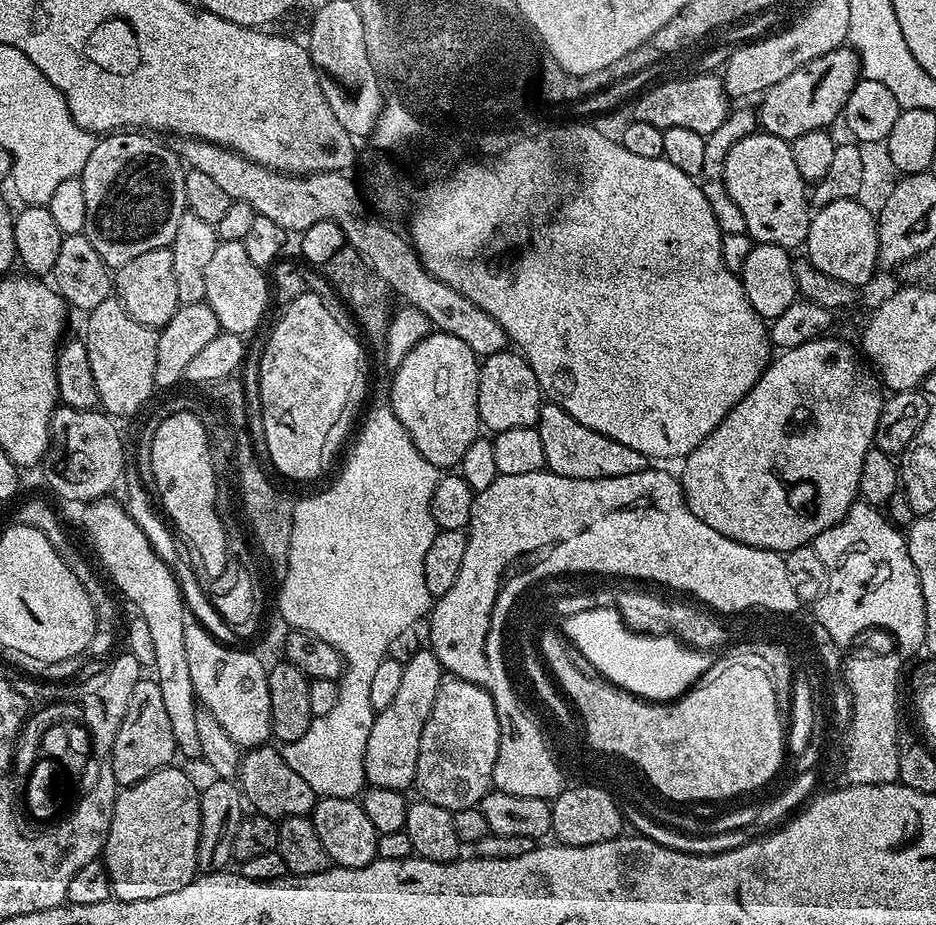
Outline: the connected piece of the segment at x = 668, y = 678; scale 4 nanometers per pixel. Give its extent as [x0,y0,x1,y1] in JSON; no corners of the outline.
[559,606,710,702]

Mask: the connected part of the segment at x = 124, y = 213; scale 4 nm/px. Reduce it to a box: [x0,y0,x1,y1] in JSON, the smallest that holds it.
[78,130,186,270]

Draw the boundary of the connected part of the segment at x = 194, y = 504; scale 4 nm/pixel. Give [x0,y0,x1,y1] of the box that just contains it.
[153,412,227,580]

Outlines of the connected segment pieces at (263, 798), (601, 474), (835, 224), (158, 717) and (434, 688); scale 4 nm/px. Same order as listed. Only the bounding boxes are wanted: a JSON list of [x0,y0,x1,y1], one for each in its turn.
[[238,746,318,820],[534,403,649,480],[806,199,878,286],[110,678,177,786],[364,650,446,792]]

